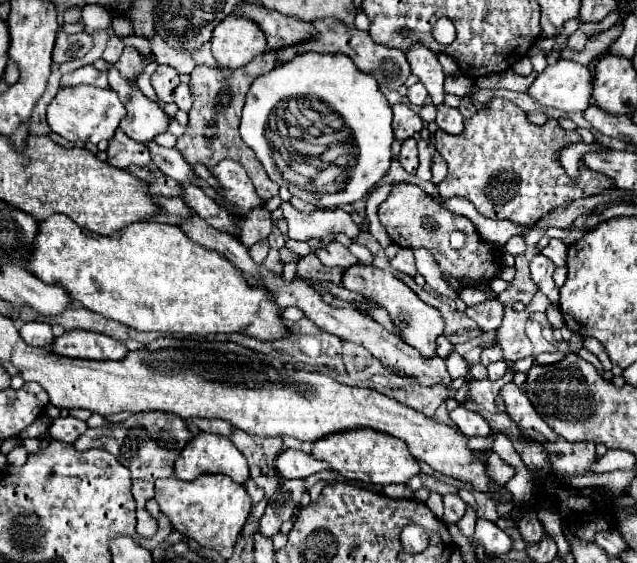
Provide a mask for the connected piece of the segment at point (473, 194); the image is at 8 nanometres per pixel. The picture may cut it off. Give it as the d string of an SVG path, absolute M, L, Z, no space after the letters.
M504 98L490 100L486 110L478 110L476 116L468 118L462 134L454 136L438 130L434 136L436 152L448 164L448 176L436 186L438 194L442 198L464 196L482 216L492 220L508 218L522 226L534 226L552 208L614 186L608 176L592 172L586 166L582 166L576 180L570 180L556 160L556 152L580 140L576 132L566 132L556 118L548 118L546 124L536 126L524 110Z

